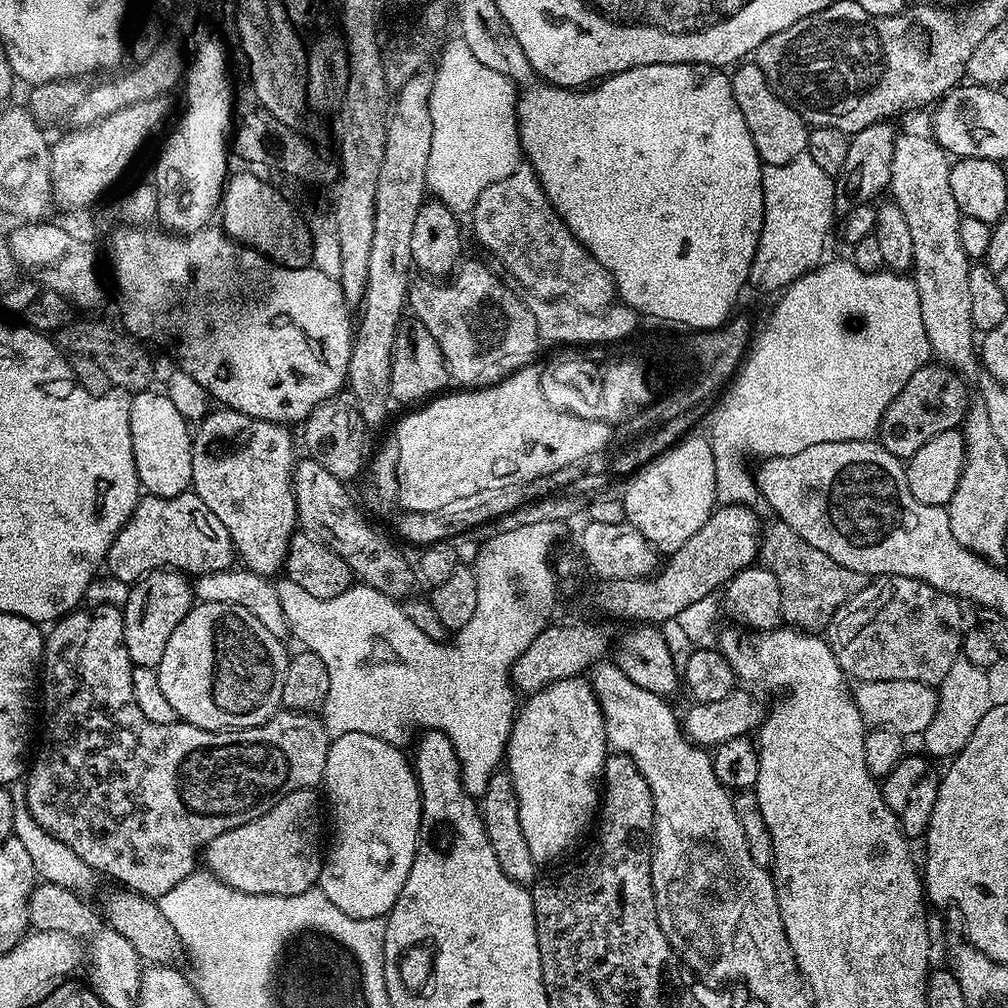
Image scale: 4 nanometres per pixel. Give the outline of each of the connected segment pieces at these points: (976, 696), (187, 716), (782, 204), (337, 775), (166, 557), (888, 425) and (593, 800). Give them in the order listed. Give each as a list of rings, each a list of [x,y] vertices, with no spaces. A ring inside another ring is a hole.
[[[962,654],[951,663],[937,689],[935,716],[921,735],[925,748],[938,758],[951,758],[964,748],[974,727],[985,717],[993,704],[990,700],[986,670],[975,666]]]
[[[226,602],[197,603],[178,622],[162,662],[158,662],[156,677],[166,702],[174,706],[177,717],[183,723],[193,724],[211,732],[223,732],[229,728],[253,728],[268,721],[281,711],[282,682],[286,682],[286,666],[290,652],[284,649],[285,641],[270,634],[266,627],[247,608]]]
[[[806,154],[782,166],[764,164],[763,170],[762,234],[758,238],[758,250],[754,250],[748,284],[760,292],[779,294],[813,268],[820,267],[825,259],[824,243],[838,216],[836,182],[830,174],[826,174],[826,170],[821,170],[814,163],[814,158]]]
[[[342,734],[335,737],[328,745],[328,757],[326,758],[326,770],[322,788],[328,791],[328,800],[332,803],[332,816],[336,819],[336,829],[332,832],[332,845],[327,845],[326,855],[322,860],[320,870],[320,879],[318,887],[342,914],[350,914],[350,918],[365,920],[366,918],[378,918],[379,916],[387,917],[388,911],[394,906],[402,886],[406,882],[406,874],[410,874],[410,866],[414,862],[416,853],[416,843],[420,840],[420,787],[416,781],[416,769],[412,767],[409,757],[403,756],[401,749],[394,744],[388,744],[384,740],[374,738],[370,734]]]
[[[189,490],[174,498],[145,495],[140,499],[134,514],[130,514],[126,526],[122,526],[110,546],[106,568],[112,571],[111,579],[131,586],[149,572],[175,570],[197,578],[226,571],[233,564],[234,549],[226,526],[218,522],[202,498]]]
[[[929,362],[918,370],[914,370],[914,374],[910,374],[910,382],[906,382],[906,386],[902,386],[902,390],[886,406],[886,410],[882,414],[878,443],[890,454],[907,458],[918,450],[922,450],[922,446],[926,446],[926,442],[930,442],[930,438],[935,438],[937,434],[942,434],[951,428],[959,429],[964,421],[966,411],[964,388],[960,385],[960,380],[961,377],[957,373],[939,362]]]
[[[579,675],[568,676],[564,680],[555,680],[553,684],[547,684],[541,692],[533,692],[523,701],[519,709],[516,721],[512,723],[512,733],[508,739],[506,749],[506,770],[512,777],[515,784],[515,790],[518,794],[518,818],[522,822],[522,834],[526,834],[526,846],[530,846],[530,854],[534,854],[537,862],[544,860],[556,860],[563,854],[567,848],[572,848],[584,836],[584,831],[593,827],[594,821],[598,816],[598,809],[602,799],[601,784],[604,779],[604,761],[610,755],[608,739],[606,738],[606,726],[604,725],[604,715],[600,709],[600,703],[596,698],[596,692],[593,691],[591,683]]]

